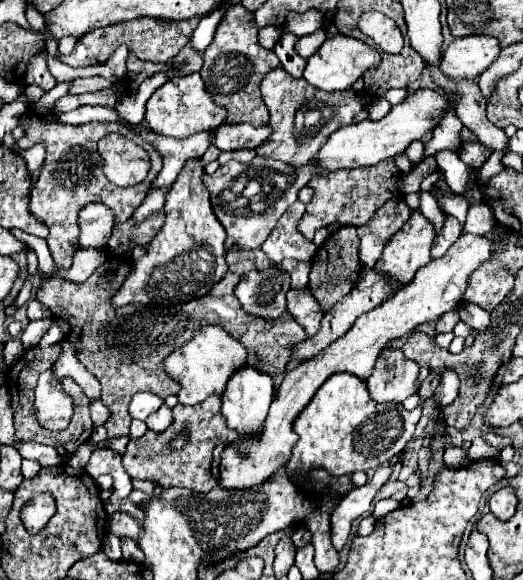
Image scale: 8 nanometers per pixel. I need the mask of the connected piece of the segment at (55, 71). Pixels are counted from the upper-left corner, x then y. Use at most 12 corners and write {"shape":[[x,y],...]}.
{"shape":[[58,42],[46,44],[46,64],[56,82],[90,76],[94,68],[70,68],[58,60]]}

